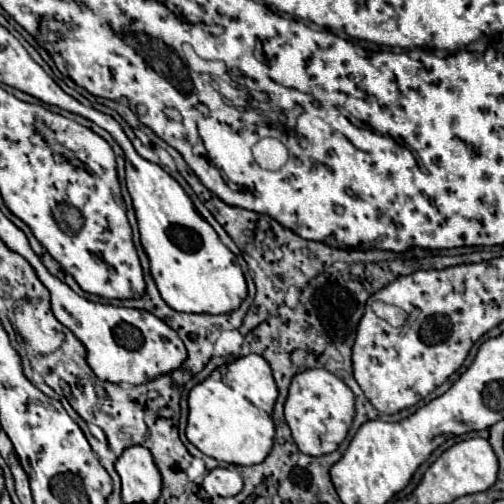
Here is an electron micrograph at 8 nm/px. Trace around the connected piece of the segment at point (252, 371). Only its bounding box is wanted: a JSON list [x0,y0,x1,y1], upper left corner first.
[186,355,278,467]

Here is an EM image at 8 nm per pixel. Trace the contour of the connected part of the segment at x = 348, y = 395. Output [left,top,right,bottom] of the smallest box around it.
[284,369,354,457]

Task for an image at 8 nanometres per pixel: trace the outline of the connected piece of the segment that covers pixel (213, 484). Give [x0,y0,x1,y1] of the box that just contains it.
[204,467,244,497]

